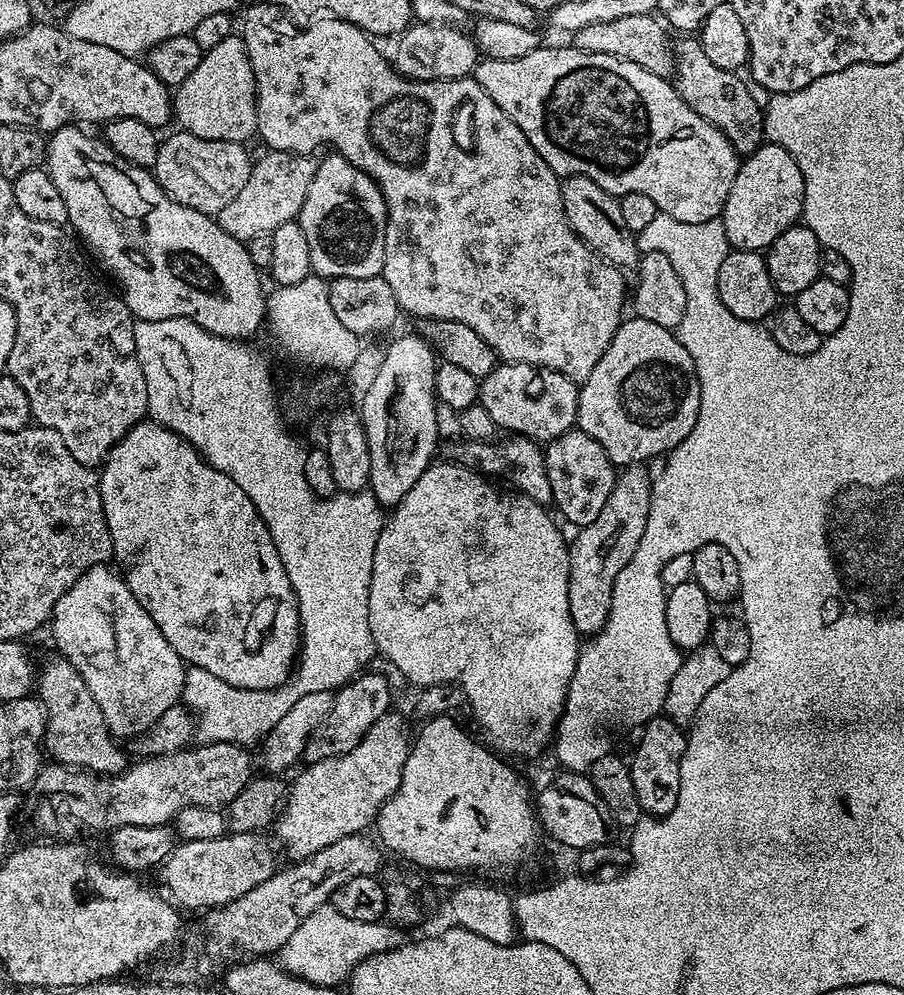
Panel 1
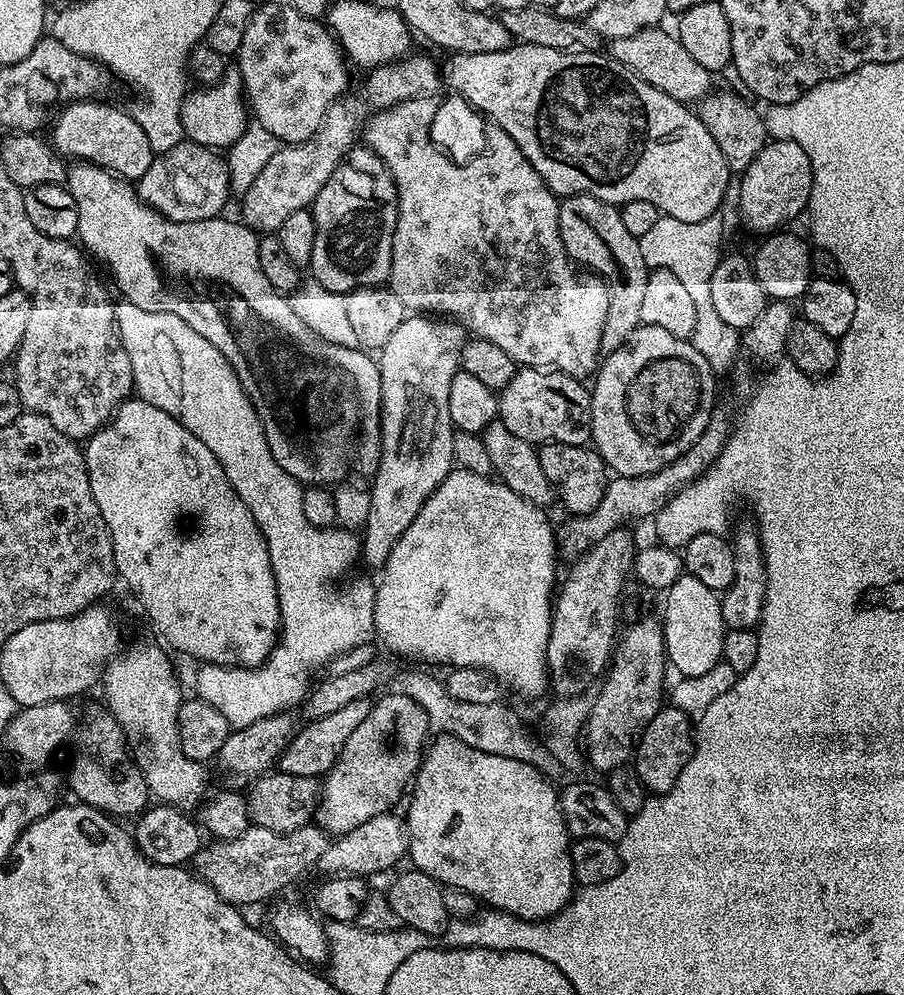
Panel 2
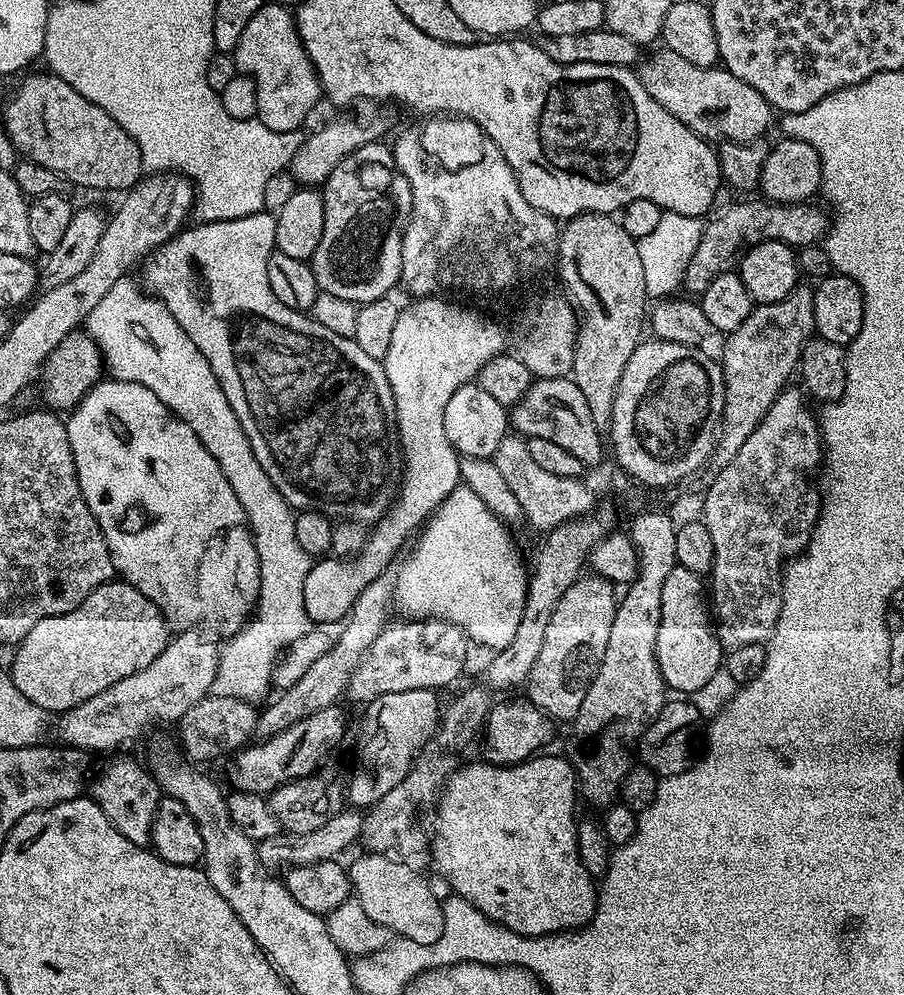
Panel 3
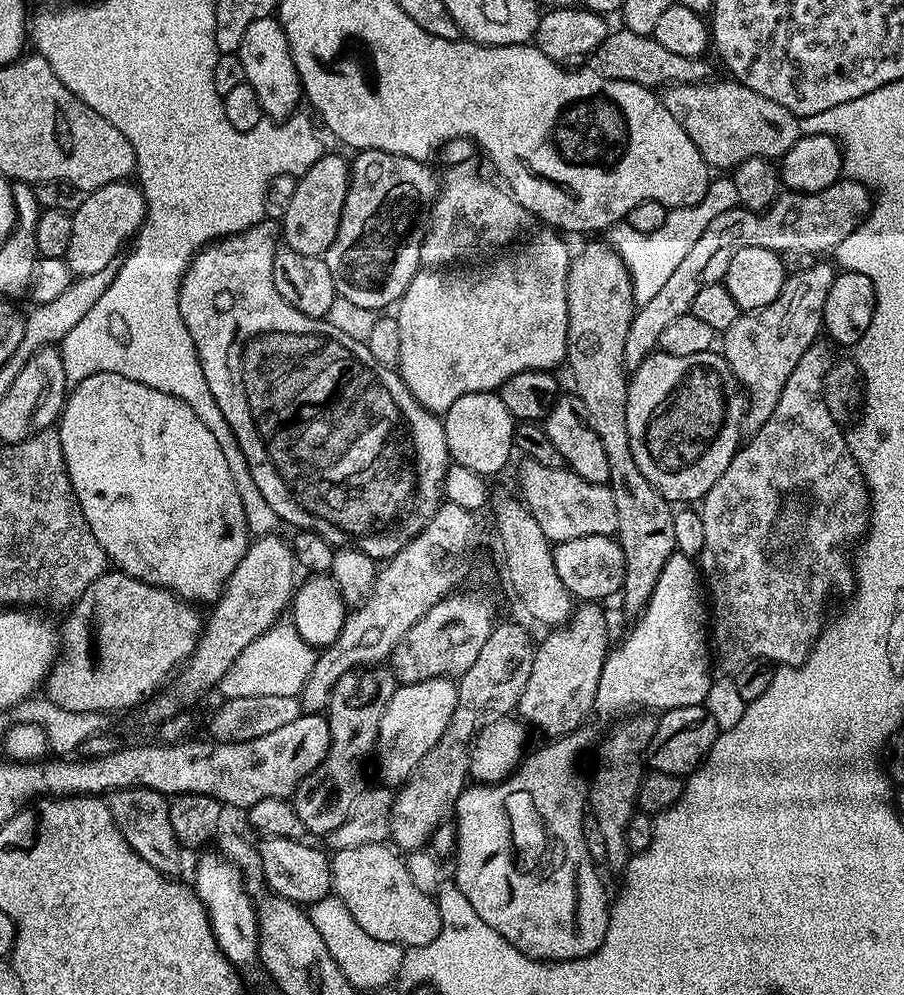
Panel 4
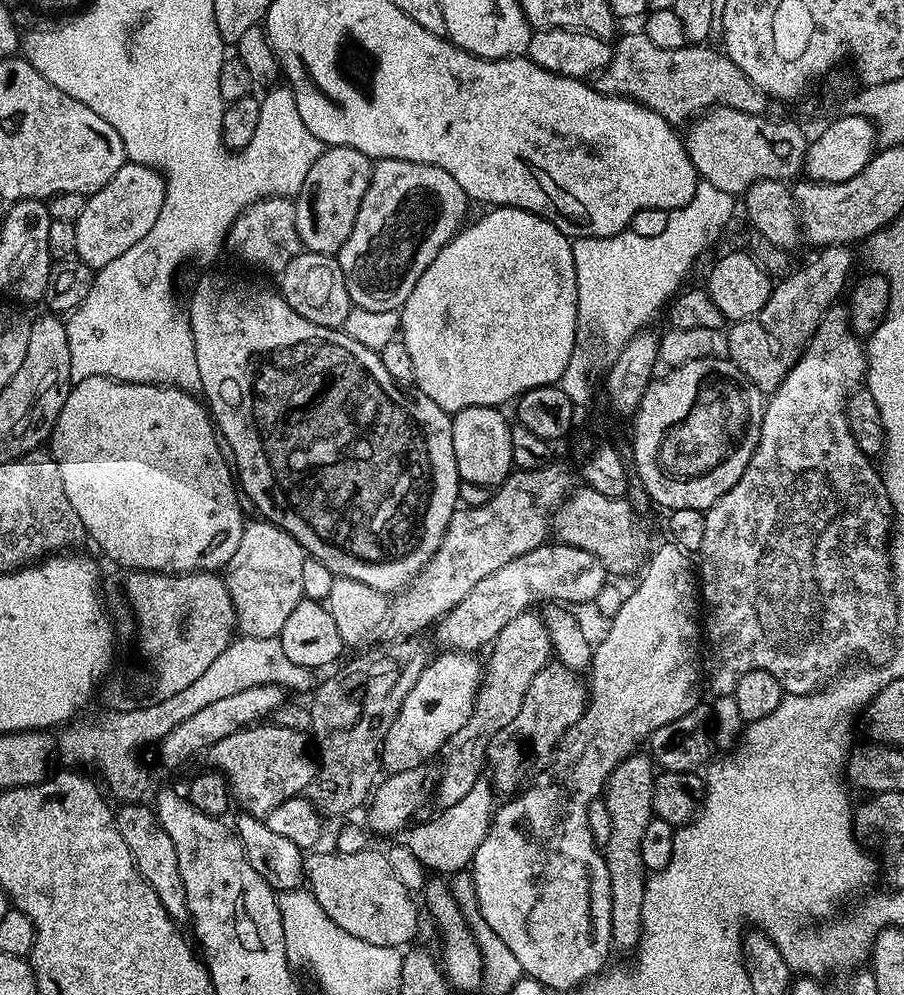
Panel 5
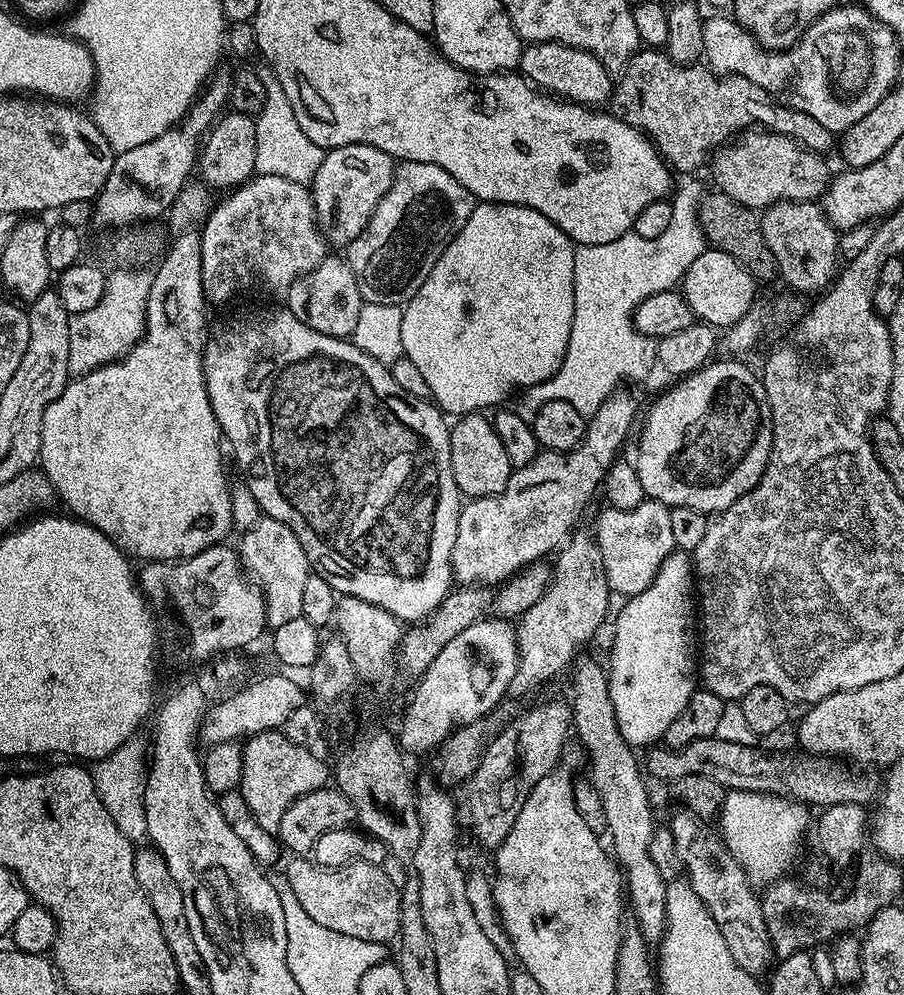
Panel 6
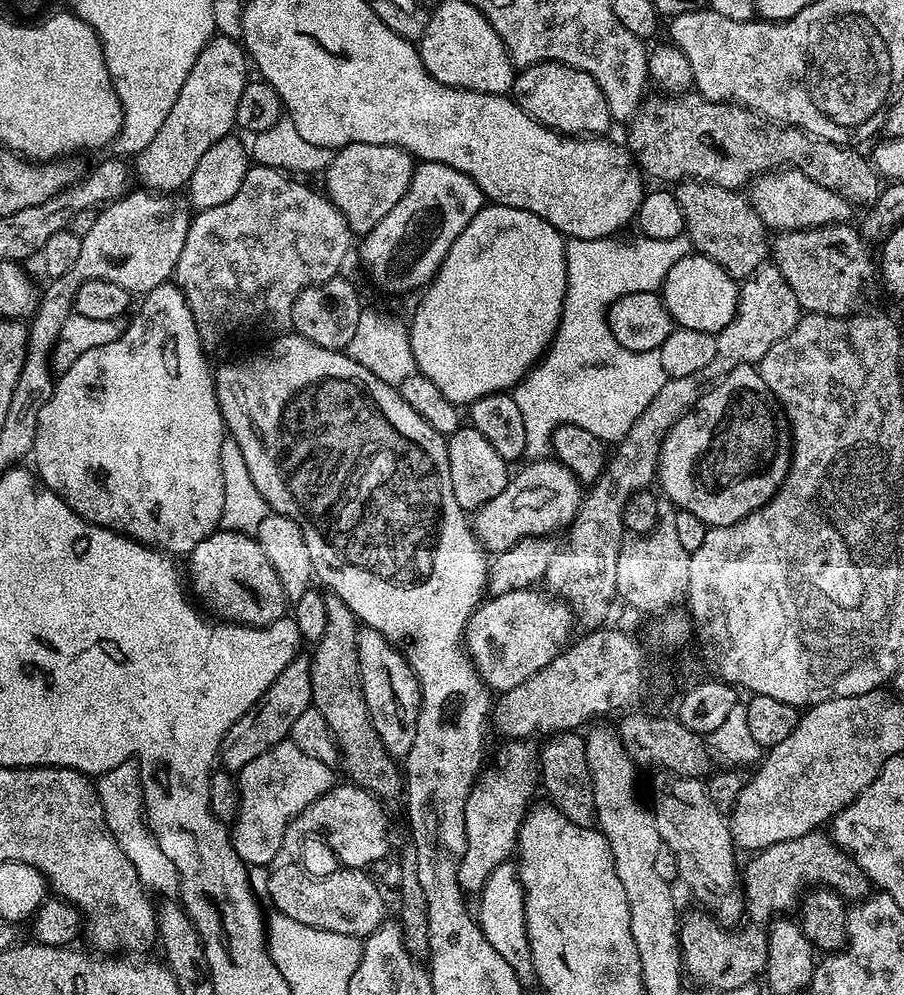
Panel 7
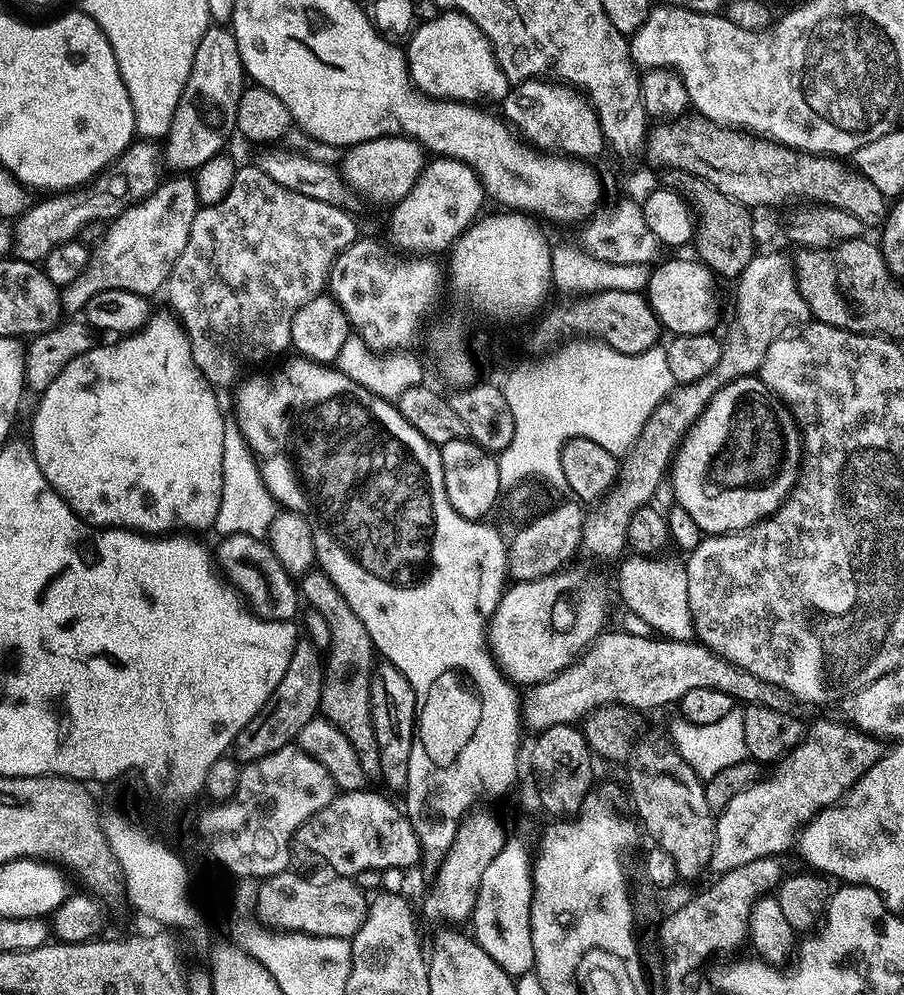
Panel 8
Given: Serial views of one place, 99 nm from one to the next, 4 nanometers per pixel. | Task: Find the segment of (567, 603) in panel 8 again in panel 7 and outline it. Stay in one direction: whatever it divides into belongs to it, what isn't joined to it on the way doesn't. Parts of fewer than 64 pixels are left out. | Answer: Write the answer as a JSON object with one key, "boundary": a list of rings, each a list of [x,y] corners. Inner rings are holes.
{"boundary":[[[523,588],[485,599],[468,619],[468,626],[464,630],[464,647],[473,661],[486,669],[486,683],[493,693],[508,692],[518,686],[518,682],[526,682],[530,674],[538,674],[538,670],[545,668],[555,656],[560,655],[569,643],[568,635],[572,632],[572,624],[574,625],[571,607],[559,598],[536,591],[540,590]]]}

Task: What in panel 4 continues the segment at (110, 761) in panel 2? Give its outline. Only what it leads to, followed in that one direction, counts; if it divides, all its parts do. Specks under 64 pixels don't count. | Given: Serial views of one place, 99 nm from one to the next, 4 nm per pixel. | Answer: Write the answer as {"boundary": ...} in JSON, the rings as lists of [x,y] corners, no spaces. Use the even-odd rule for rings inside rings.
{"boundary":[[[141,787],[122,788],[113,791],[107,801],[118,830],[122,830],[122,838],[130,842],[132,849],[164,876],[179,877],[182,846],[176,841],[174,826],[170,826],[168,800],[164,793]]]}

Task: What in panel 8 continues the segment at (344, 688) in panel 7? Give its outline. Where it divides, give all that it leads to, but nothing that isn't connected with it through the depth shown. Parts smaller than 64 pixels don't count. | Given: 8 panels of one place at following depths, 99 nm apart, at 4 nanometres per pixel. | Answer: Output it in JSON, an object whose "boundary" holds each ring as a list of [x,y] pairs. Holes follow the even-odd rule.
{"boundary":[[[309,570],[303,573],[298,580],[298,591],[303,603],[311,611],[324,617],[332,637],[326,651],[324,685],[320,699],[320,712],[323,719],[329,720],[338,730],[346,734],[364,768],[379,769],[378,738],[374,734],[370,702],[372,674],[378,663],[376,647],[372,645],[370,634],[366,634],[366,626],[362,626],[362,618],[358,618],[354,610],[350,610],[350,602],[342,598],[342,590],[338,590],[338,586],[330,582],[325,572]]]}

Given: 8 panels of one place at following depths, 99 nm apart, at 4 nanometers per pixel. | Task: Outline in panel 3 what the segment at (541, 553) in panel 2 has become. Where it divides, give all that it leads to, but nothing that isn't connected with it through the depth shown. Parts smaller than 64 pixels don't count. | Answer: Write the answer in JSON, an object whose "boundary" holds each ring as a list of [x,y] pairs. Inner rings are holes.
{"boundary":[[[458,487],[449,494],[441,504],[438,505],[435,512],[428,517],[423,525],[422,531],[415,537],[414,543],[411,545],[410,551],[403,557],[404,565],[400,568],[400,573],[395,573],[394,587],[392,590],[392,599],[394,601],[395,611],[400,611],[401,617],[408,620],[446,620],[450,624],[455,624],[457,628],[463,630],[465,636],[473,645],[481,644],[484,648],[492,648],[491,650],[499,650],[510,646],[514,642],[514,638],[518,634],[518,626],[522,622],[522,614],[524,613],[524,603],[528,597],[528,578],[529,569],[520,565],[520,556],[516,553],[516,544],[512,541],[509,525],[492,513],[490,506],[486,506],[486,502],[482,502],[482,498],[478,498],[478,494],[474,494],[474,490],[466,487]]]}

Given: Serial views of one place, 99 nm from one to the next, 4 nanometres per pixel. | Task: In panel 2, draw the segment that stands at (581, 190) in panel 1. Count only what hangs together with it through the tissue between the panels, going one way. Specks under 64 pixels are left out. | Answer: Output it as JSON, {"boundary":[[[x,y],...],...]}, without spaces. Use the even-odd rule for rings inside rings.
{"boundary":[[[590,194],[565,196],[560,200],[558,230],[573,264],[606,281],[608,309],[600,350],[604,354],[618,350],[641,325],[642,301],[650,269],[642,258],[639,239],[627,232],[617,205],[602,202]]]}

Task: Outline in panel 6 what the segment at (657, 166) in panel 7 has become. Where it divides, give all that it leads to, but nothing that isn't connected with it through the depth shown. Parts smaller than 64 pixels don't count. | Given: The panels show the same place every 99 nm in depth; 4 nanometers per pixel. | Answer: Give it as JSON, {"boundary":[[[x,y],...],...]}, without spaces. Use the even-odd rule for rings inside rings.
{"boundary":[[[650,47],[633,54],[624,71],[619,73],[612,90],[610,108],[622,122],[644,133],[651,140],[653,147],[660,152],[664,163],[677,173],[684,172],[680,174],[695,173],[692,171],[703,164],[705,167],[717,148],[724,147],[745,130],[757,128],[790,136],[796,143],[804,145],[807,151],[817,154],[828,154],[834,140],[834,133],[826,130],[822,122],[814,122],[814,118],[810,118],[810,114],[802,114],[802,110],[777,104],[772,95],[762,90],[762,86],[750,82],[750,78],[722,76],[699,63],[676,64],[668,57],[667,52]]]}

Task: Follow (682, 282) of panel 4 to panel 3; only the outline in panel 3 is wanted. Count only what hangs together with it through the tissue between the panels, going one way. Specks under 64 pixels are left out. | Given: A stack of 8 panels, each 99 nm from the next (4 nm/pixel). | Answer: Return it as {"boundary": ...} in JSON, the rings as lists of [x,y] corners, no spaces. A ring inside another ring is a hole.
{"boundary":[[[740,198],[737,204],[730,205],[725,212],[717,211],[711,217],[713,220],[709,219],[705,223],[704,233],[698,242],[698,250],[694,250],[694,258],[690,258],[684,271],[682,288],[683,291],[688,291],[685,293],[704,292],[706,286],[710,286],[714,278],[718,278],[718,274],[733,271],[739,265],[740,259],[762,242],[777,240],[793,246],[814,244],[823,241],[830,227],[829,213],[823,207],[820,209],[816,202],[774,204],[763,198],[752,199],[756,198]]]}

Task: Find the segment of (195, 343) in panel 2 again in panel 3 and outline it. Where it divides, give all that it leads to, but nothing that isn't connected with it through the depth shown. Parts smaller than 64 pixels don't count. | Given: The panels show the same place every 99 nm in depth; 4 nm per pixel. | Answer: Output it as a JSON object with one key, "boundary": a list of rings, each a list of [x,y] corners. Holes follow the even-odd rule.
{"boundary":[[[125,278],[114,283],[114,286],[107,291],[106,296],[102,298],[98,306],[95,306],[93,312],[89,314],[86,321],[86,331],[88,335],[91,336],[94,343],[100,348],[100,352],[104,356],[104,363],[107,371],[111,373],[115,379],[125,380],[126,382],[138,382],[142,386],[154,390],[154,394],[158,394],[158,398],[162,398],[162,402],[166,407],[168,407],[178,419],[182,422],[186,422],[186,426],[190,426],[190,430],[194,430],[194,434],[198,434],[198,442],[202,442],[202,446],[206,446],[206,450],[210,450],[210,454],[214,454],[214,462],[218,462],[218,466],[222,466],[222,474],[226,474],[226,482],[230,482],[230,486],[234,489],[234,494],[238,497],[238,502],[242,502],[242,510],[248,519],[248,528],[252,531],[252,541],[258,550],[258,562],[260,563],[260,596],[256,599],[254,615],[249,619],[248,623],[245,624],[239,632],[235,633],[231,638],[228,638],[225,644],[222,644],[220,657],[218,658],[218,674],[214,674],[212,692],[217,696],[225,696],[226,698],[238,698],[239,700],[247,700],[249,702],[260,702],[260,699],[267,694],[268,687],[270,689],[273,687],[277,660],[280,659],[288,645],[295,642],[298,638],[302,638],[310,631],[310,621],[306,614],[304,599],[302,598],[302,586],[306,586],[306,574],[310,574],[314,560],[313,557],[309,556],[306,550],[302,550],[298,544],[298,539],[295,537],[296,517],[294,515],[294,509],[284,501],[282,494],[278,494],[278,490],[270,482],[266,470],[262,470],[262,466],[258,466],[258,458],[254,458],[254,454],[250,450],[250,442],[246,438],[246,434],[242,430],[242,426],[238,422],[234,410],[230,410],[230,402],[226,402],[226,394],[222,394],[220,380],[210,370],[210,362],[206,362],[202,350],[198,350],[198,346],[194,346],[194,342],[190,342],[190,334],[186,334],[186,330],[182,330],[182,326],[178,326],[174,314],[170,314],[170,310],[166,310],[164,303],[145,291],[137,281],[136,284],[132,281],[132,278]]]}

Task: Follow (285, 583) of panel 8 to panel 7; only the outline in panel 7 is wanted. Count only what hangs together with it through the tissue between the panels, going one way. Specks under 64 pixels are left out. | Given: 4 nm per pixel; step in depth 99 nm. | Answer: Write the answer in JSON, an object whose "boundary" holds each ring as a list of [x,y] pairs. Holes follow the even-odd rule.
{"boundary":[[[223,530],[211,532],[205,540],[198,542],[198,546],[194,546],[189,560],[192,561],[188,568],[186,564],[186,572],[190,577],[191,595],[209,613],[212,611],[213,617],[242,624],[245,628],[267,628],[285,619],[290,601],[284,592],[282,578],[278,578],[278,570],[274,570],[270,558],[266,558],[266,550],[262,550],[255,535]]]}

